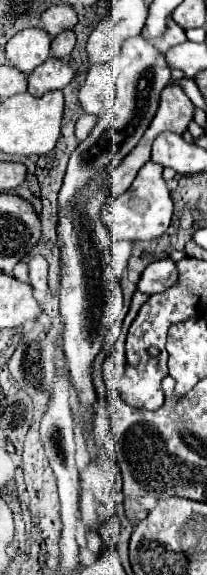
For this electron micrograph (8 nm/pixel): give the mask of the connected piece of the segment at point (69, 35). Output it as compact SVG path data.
M65 31L65 33L59 33L53 41L51 41L51 53L53 57L61 59L61 61L67 61L71 51L75 47L75 33L73 31Z

